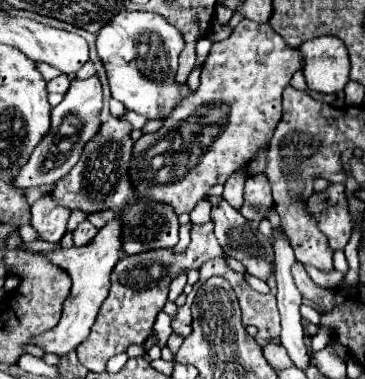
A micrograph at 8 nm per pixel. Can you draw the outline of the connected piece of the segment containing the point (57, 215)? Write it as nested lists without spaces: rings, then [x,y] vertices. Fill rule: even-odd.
[[[47,193],[31,207],[31,227],[37,231],[37,237],[41,241],[59,243],[65,235],[69,215],[71,213],[65,207],[59,207],[55,199],[51,199],[51,195]]]

